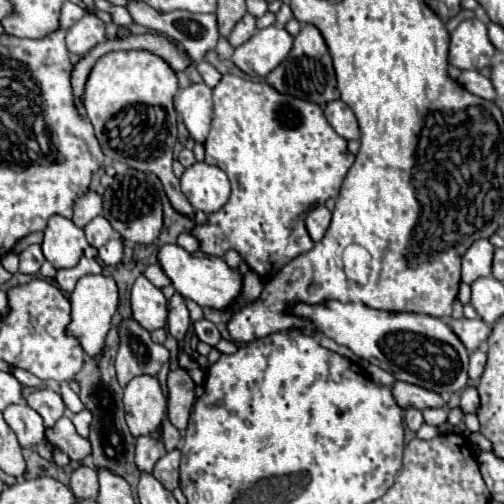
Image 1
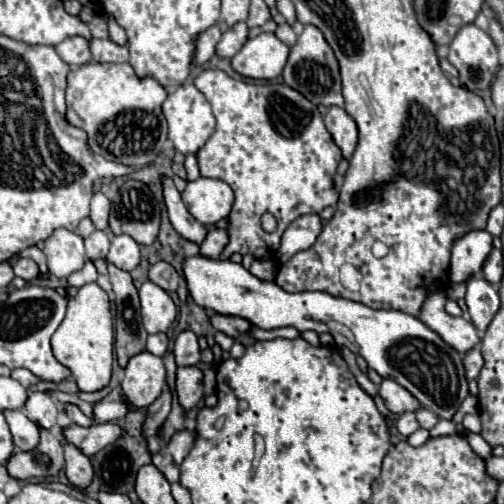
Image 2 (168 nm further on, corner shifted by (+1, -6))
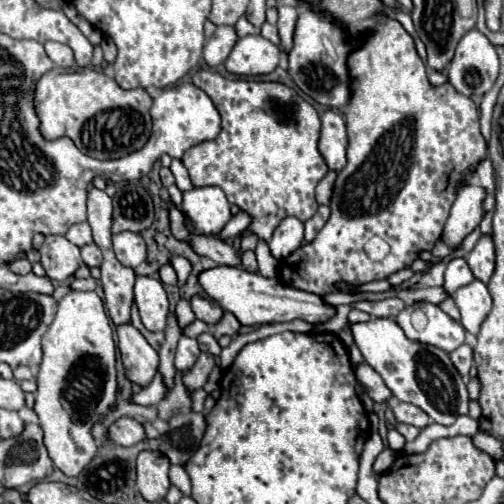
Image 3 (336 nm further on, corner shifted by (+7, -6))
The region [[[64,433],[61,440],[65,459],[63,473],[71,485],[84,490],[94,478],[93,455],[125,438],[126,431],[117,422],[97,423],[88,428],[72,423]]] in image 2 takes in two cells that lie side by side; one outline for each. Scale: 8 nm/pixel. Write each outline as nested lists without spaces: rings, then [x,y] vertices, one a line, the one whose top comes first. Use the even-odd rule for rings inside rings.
[[[117,422],[97,423],[88,428],[72,423],[64,429],[64,433],[65,440],[81,448],[82,452],[92,458],[105,447],[113,446],[120,438],[125,438],[126,431]]]
[[[62,438],[63,455],[65,462],[63,464],[63,473],[69,483],[75,488],[84,490],[94,478],[94,468],[91,458],[82,452],[82,449]]]

